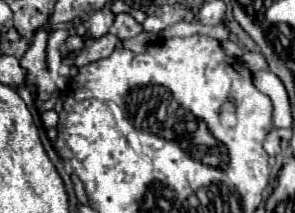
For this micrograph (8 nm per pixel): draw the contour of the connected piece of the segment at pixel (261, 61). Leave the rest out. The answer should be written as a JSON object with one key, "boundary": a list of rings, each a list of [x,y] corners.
{"boundary":[[[246,51],[244,57],[242,57],[244,65],[254,73],[254,71],[260,71],[260,69],[268,69],[268,63],[266,63],[266,57],[262,53],[252,53],[252,51]]]}

